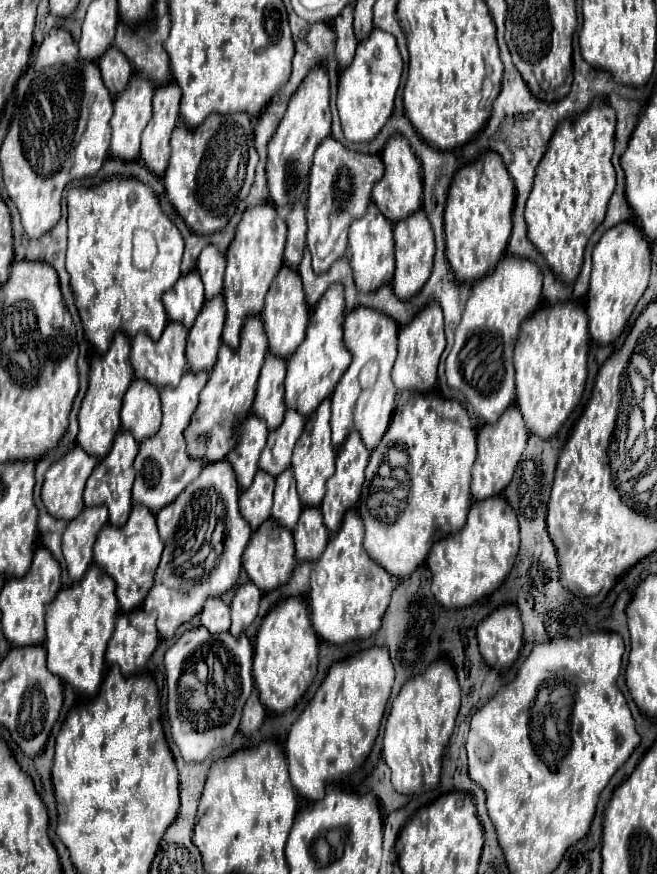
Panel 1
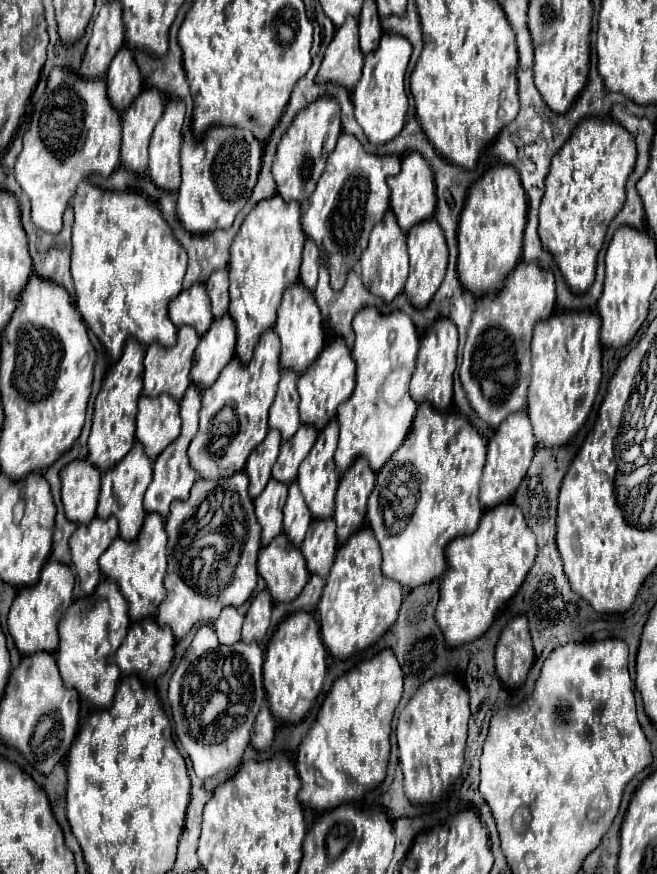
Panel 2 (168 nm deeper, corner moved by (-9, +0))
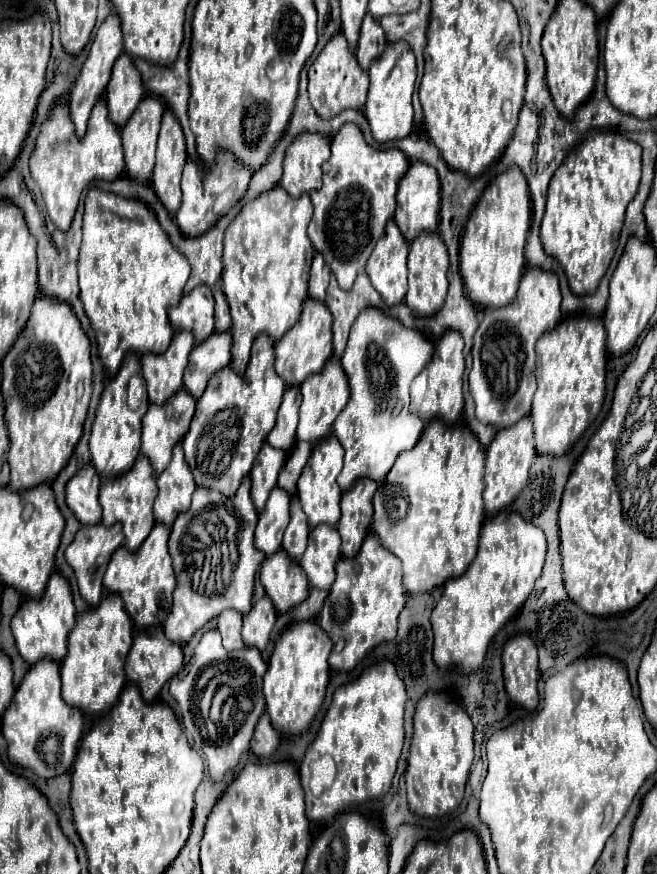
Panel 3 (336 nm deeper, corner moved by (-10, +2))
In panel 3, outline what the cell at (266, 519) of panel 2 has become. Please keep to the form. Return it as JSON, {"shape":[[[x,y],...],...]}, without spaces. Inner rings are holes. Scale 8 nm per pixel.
{"shape":[[[273,488],[265,512],[259,514],[259,524],[255,530],[255,546],[265,556],[281,550],[281,540],[285,526],[289,524],[289,502],[291,498],[281,488]]]}

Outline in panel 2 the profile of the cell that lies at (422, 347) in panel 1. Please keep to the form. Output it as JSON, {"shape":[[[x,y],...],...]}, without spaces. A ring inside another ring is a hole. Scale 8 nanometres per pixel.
{"shape":[[[438,318],[422,336],[420,350],[416,356],[416,372],[410,380],[410,396],[416,402],[430,402],[436,410],[448,410],[452,402],[452,374],[456,368],[456,348],[458,348],[458,332],[452,320]]]}

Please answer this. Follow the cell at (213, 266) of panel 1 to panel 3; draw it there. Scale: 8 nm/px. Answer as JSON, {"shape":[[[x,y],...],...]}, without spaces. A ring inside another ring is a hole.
{"shape":[[[219,284],[213,288],[213,294],[215,294],[215,332],[227,332],[231,328],[231,314]]]}

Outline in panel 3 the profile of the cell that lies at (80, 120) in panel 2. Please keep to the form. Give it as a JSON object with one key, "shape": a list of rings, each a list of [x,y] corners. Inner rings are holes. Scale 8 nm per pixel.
{"shape":[[[99,100],[97,108],[93,108],[93,116],[89,118],[89,128],[83,140],[75,138],[67,102],[61,102],[53,108],[49,120],[41,128],[41,134],[37,138],[37,148],[31,156],[31,174],[37,180],[49,216],[59,230],[71,228],[81,194],[93,180],[117,180],[123,174],[123,170],[125,162],[123,162],[121,136],[117,126],[109,120],[103,100]]]}

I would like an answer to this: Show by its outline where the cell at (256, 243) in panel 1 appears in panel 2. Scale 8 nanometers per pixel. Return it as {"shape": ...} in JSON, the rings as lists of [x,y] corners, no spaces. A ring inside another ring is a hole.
{"shape":[[[278,194],[258,202],[246,216],[230,248],[230,308],[236,322],[236,356],[242,362],[252,358],[260,334],[274,326],[282,292],[298,282],[306,234],[300,224],[300,204],[284,202]]]}

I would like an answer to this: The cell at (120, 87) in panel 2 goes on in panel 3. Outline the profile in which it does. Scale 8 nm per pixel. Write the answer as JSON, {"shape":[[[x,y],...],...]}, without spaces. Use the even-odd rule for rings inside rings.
{"shape":[[[121,54],[113,66],[113,76],[105,92],[109,118],[117,128],[123,128],[137,104],[143,100],[143,80],[127,54]]]}

